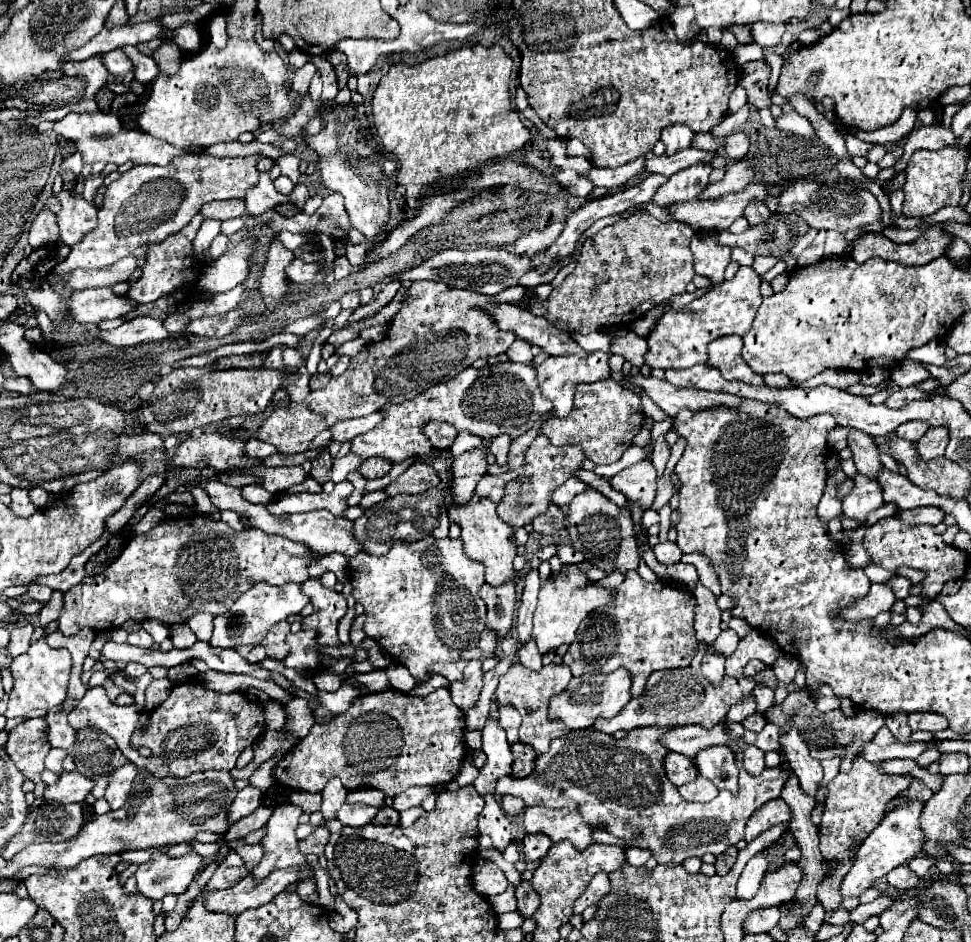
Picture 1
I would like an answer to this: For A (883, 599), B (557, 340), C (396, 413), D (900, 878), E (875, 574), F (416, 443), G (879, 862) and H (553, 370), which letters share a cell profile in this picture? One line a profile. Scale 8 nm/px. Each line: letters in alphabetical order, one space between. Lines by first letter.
A
B
C F
D
E
G
H

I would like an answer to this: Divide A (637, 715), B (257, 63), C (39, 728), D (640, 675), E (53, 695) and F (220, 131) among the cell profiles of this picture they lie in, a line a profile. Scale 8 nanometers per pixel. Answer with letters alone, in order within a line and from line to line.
A
B F
C
D
E

